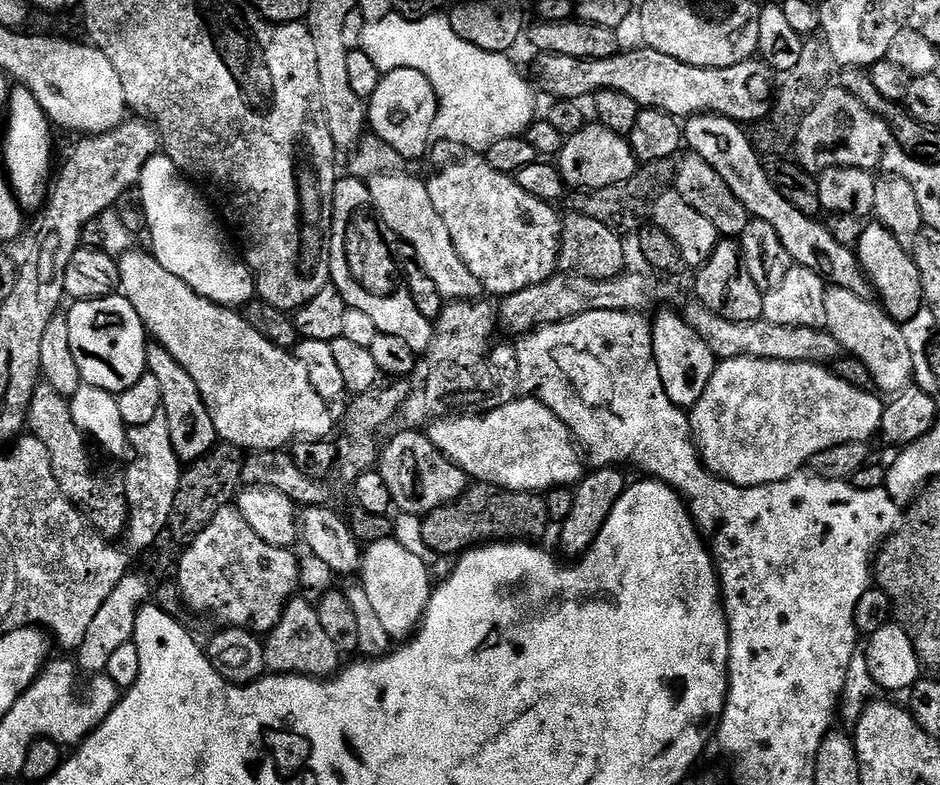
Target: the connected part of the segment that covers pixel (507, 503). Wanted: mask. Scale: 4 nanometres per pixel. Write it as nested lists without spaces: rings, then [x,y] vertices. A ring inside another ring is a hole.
[[[476,482],[469,487],[468,491],[462,493],[461,496],[458,497],[454,502],[450,502],[449,504],[444,504],[438,510],[434,510],[430,515],[423,517],[421,522],[422,528],[422,537],[423,541],[426,542],[426,546],[430,548],[430,550],[436,552],[437,556],[453,556],[455,557],[457,554],[463,554],[468,551],[470,548],[475,548],[485,542],[528,542],[533,538],[532,536],[540,536],[544,532],[544,527],[548,524],[548,504],[543,495],[534,493],[534,492],[505,492],[503,490],[492,490],[489,491],[489,496],[484,496],[484,492],[486,492],[485,485]]]

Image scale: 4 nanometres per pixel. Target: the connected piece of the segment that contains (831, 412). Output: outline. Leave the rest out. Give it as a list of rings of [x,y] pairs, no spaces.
[[[743,356],[742,358],[730,358],[729,360],[721,360],[717,363],[714,374],[710,378],[710,382],[706,386],[706,390],[702,394],[702,398],[698,398],[698,402],[695,406],[690,409],[690,419],[692,422],[692,443],[696,446],[696,451],[700,454],[700,461],[704,464],[704,467],[708,469],[709,472],[714,476],[720,477],[721,480],[729,480],[732,484],[737,484],[740,488],[757,488],[763,484],[773,484],[774,482],[782,482],[783,480],[788,480],[791,476],[797,475],[801,471],[800,468],[804,463],[811,461],[818,454],[822,454],[822,450],[830,450],[834,446],[838,446],[842,442],[858,442],[859,440],[868,442],[871,441],[871,436],[874,437],[880,431],[880,423],[884,417],[884,406],[885,401],[875,391],[863,392],[858,390],[854,386],[850,386],[850,382],[846,382],[842,378],[838,378],[835,371],[831,367],[825,366],[823,364],[807,364],[806,362],[778,362],[777,360],[759,360],[758,358],[750,358],[749,356]]]

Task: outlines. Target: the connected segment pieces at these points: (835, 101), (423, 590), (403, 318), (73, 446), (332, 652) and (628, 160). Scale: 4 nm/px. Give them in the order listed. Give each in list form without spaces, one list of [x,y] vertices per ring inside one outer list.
[[[832,86],[800,123],[794,141],[797,151],[794,160],[804,171],[819,174],[827,168],[852,168],[852,156],[848,152],[887,152],[892,143],[892,132],[874,110],[867,110],[854,94]]]
[[[395,538],[379,540],[363,549],[358,580],[366,590],[371,604],[374,605],[374,610],[378,613],[378,618],[382,621],[386,634],[396,642],[411,637],[420,627],[420,620],[424,617],[424,611],[432,597],[434,580],[429,575],[429,565],[424,564],[423,560],[418,558],[417,555],[410,554],[409,550],[400,545]]]
[[[350,175],[337,179],[336,189],[332,192],[332,222],[326,245],[330,283],[338,290],[338,294],[342,294],[348,307],[362,310],[362,314],[373,320],[377,333],[385,332],[394,338],[402,338],[402,342],[406,342],[410,350],[424,354],[432,347],[434,324],[425,318],[418,306],[414,306],[414,298],[402,279],[402,264],[401,261],[396,261],[396,248],[392,243],[393,237],[386,234],[372,206],[367,183]]]
[[[43,382],[37,384],[34,398],[30,398],[26,428],[31,436],[42,442],[42,446],[46,446],[52,473],[66,499],[79,512],[90,517],[91,527],[101,537],[123,537],[128,527],[128,495],[124,476],[115,476],[112,472],[103,472],[102,469],[96,468],[91,454],[88,453],[89,441],[84,432],[78,430],[78,422],[74,422],[69,397],[58,394],[54,386]]]
[[[293,598],[284,607],[280,620],[263,637],[264,666],[269,673],[282,676],[314,676],[331,678],[342,667],[342,654],[326,630],[322,630],[322,622],[318,622],[316,604],[307,598]]]
[[[598,122],[585,123],[579,132],[567,137],[558,157],[560,177],[572,190],[591,190],[626,182],[638,169],[634,150],[627,139]]]

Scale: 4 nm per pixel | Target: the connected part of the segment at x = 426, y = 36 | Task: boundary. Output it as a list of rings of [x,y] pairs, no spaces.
[[[393,14],[382,18],[382,22],[366,24],[362,30],[359,51],[370,57],[370,62],[382,70],[409,68],[418,70],[418,74],[426,74],[430,86],[434,86],[434,94],[438,102],[438,114],[434,118],[432,140],[445,140],[448,144],[457,144],[460,148],[469,148],[472,154],[487,153],[494,142],[502,142],[502,138],[523,135],[532,121],[537,119],[536,92],[528,85],[527,80],[512,65],[512,56],[503,52],[487,52],[478,50],[478,46],[470,46],[458,34],[454,34],[452,21],[447,15],[433,14],[419,18],[409,18],[404,14]]]

